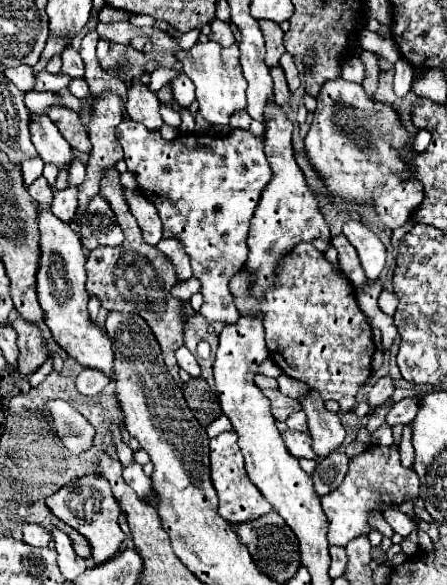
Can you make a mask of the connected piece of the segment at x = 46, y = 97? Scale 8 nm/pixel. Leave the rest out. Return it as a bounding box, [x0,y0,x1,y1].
[25,92,61,115]

